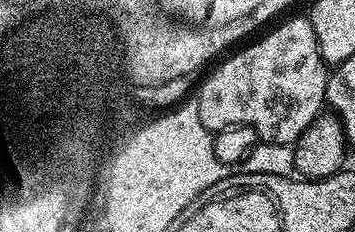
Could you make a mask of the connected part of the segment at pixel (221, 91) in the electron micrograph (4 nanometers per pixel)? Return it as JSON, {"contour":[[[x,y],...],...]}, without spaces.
{"contour":[[[306,16],[291,17],[281,22],[272,33],[265,34],[260,41],[246,45],[224,56],[214,66],[216,69],[198,82],[197,100],[201,123],[205,123],[205,127],[212,131],[228,129],[234,125],[252,125],[263,141],[294,146],[315,117],[324,112],[327,100],[329,65],[323,60],[314,28]]]}

